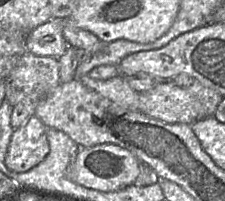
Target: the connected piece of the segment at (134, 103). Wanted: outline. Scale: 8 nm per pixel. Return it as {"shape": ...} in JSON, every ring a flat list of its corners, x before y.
{"shape":[[120,74,108,80,97,80,86,75,79,80,91,91,108,98,115,104,138,110,140,93,130,87,126,76]]}

